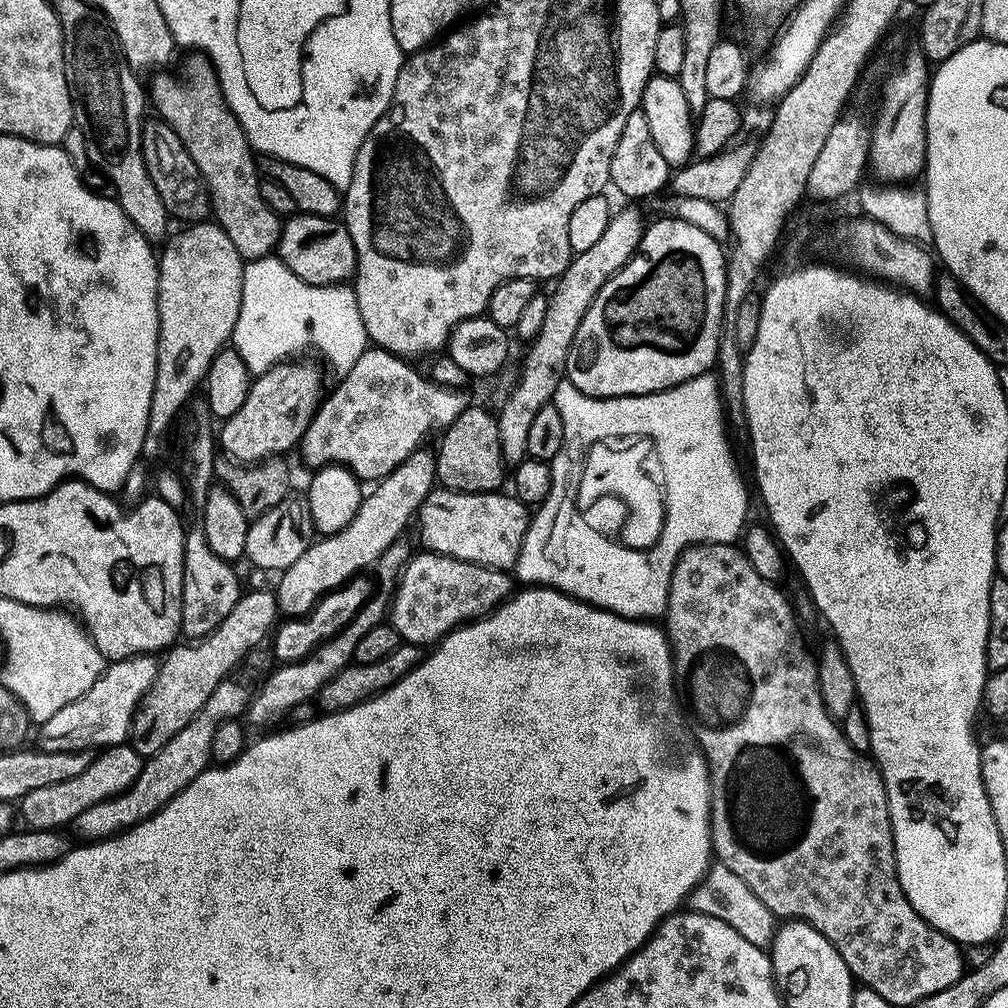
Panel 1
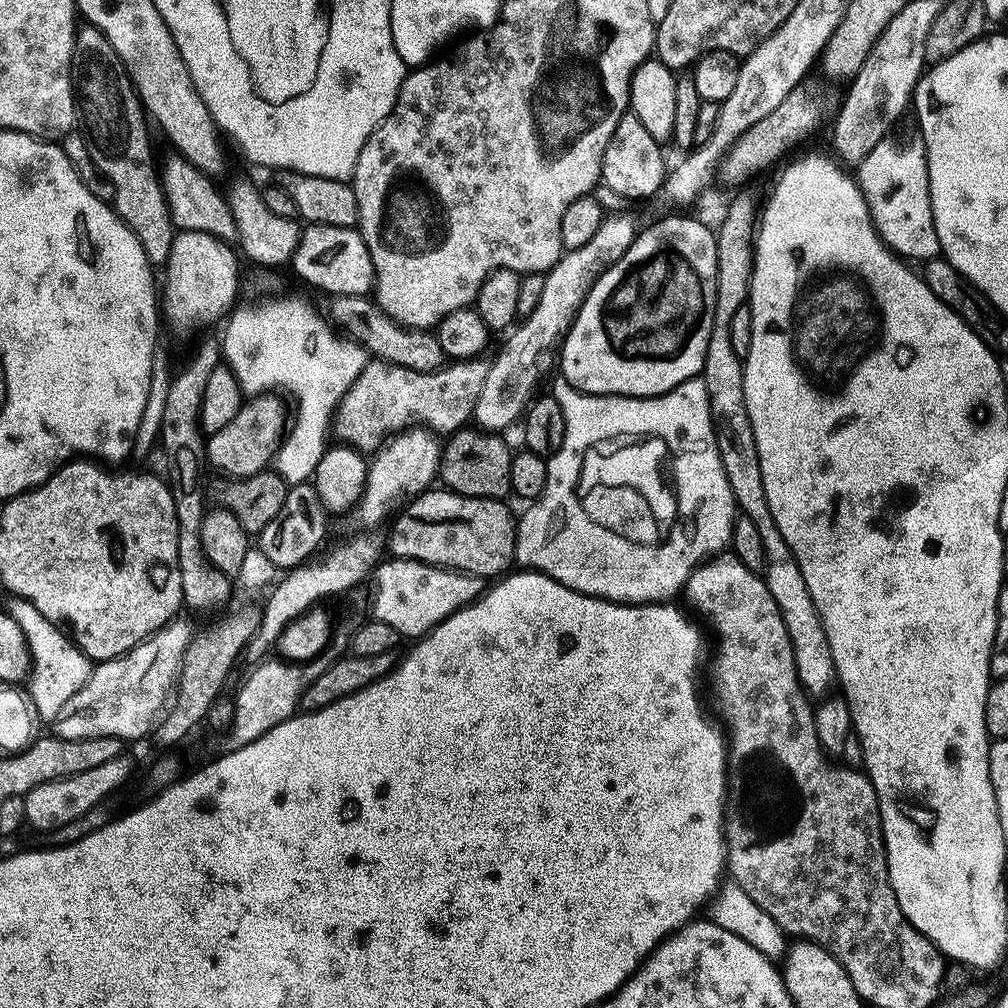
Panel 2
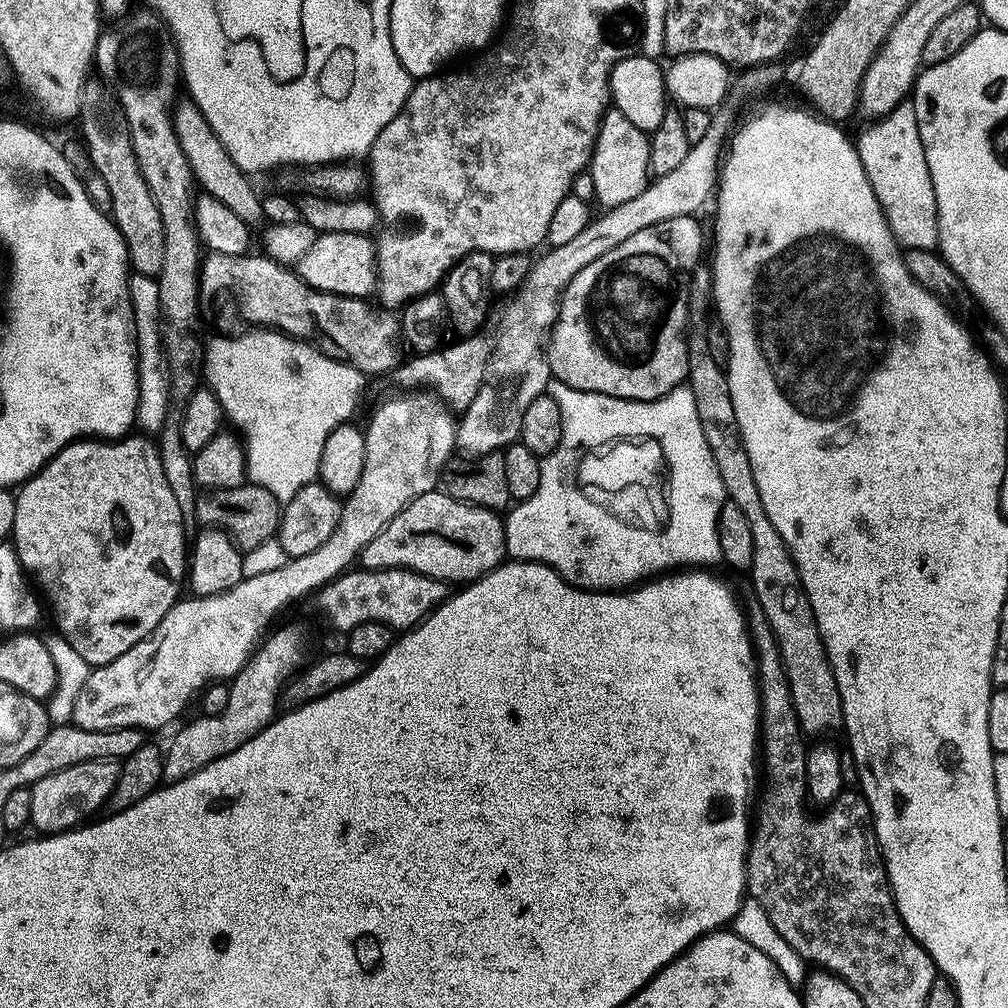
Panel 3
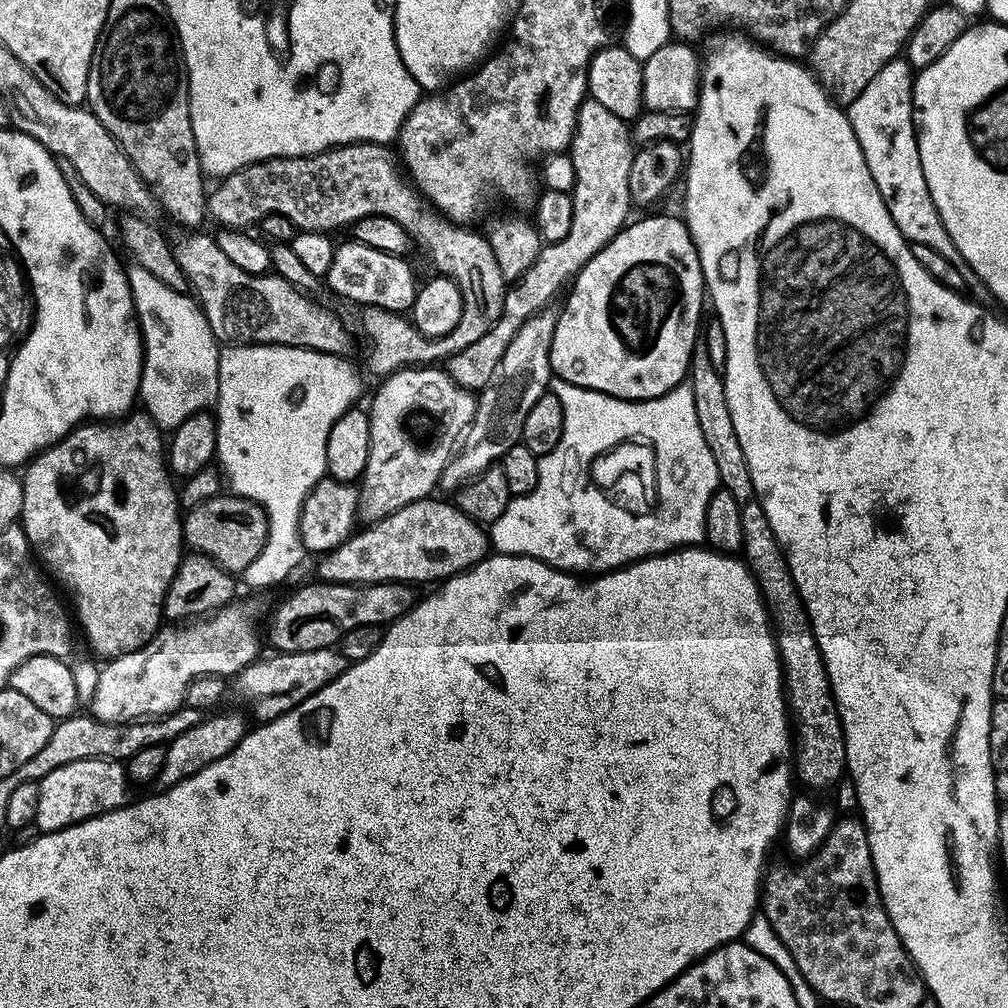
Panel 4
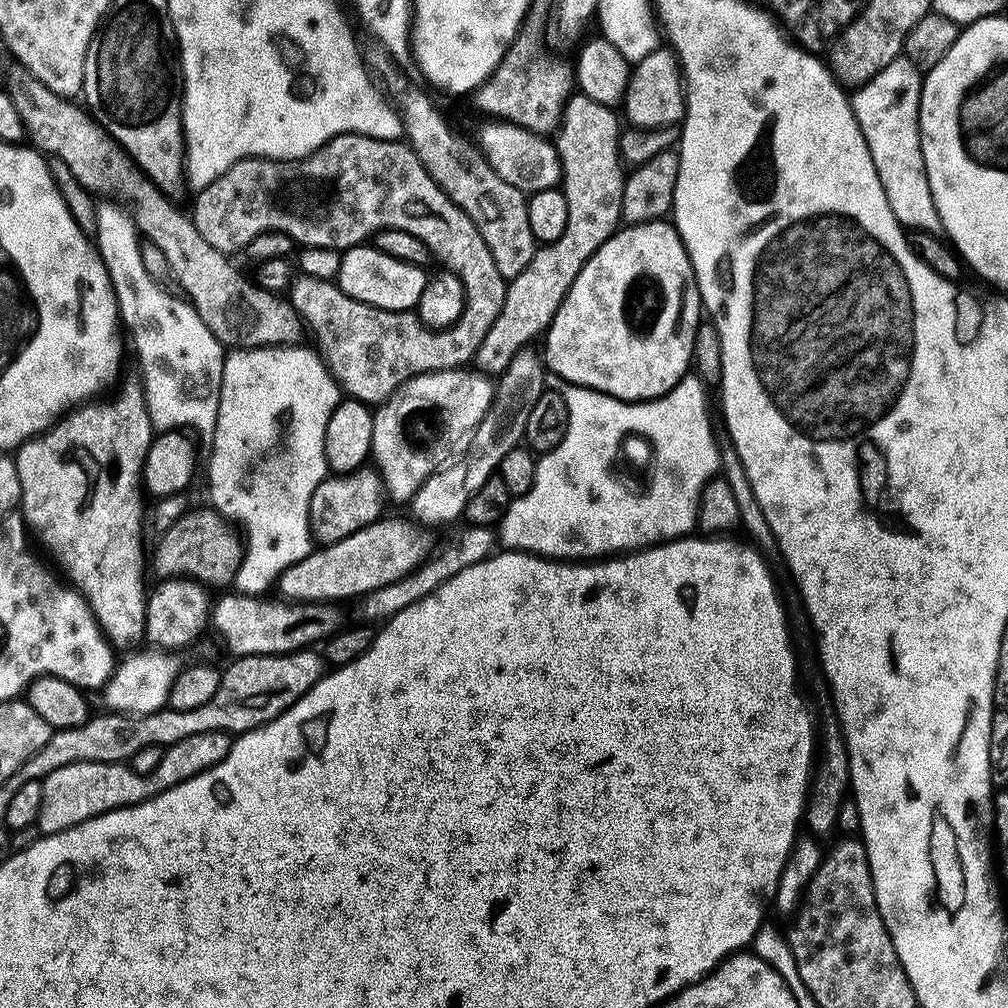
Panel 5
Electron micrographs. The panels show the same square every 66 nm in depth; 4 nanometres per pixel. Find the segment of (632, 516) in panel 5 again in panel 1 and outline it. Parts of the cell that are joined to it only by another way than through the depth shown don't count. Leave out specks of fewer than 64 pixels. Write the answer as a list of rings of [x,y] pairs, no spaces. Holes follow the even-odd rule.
[[[709,374],[707,376],[699,376],[694,378],[690,382],[680,384],[676,388],[670,389],[668,392],[655,392],[653,396],[617,396],[615,400],[597,400],[595,396],[587,396],[582,394],[575,388],[573,384],[566,378],[558,386],[556,391],[555,406],[557,410],[562,414],[562,422],[566,422],[566,442],[562,446],[562,454],[558,454],[556,460],[551,461],[552,465],[552,480],[576,480],[574,476],[578,476],[578,470],[580,470],[580,462],[582,462],[582,454],[586,450],[588,444],[592,444],[596,440],[596,434],[624,434],[624,432],[636,432],[636,424],[630,420],[630,418],[650,418],[650,424],[646,420],[644,430],[646,426],[650,428],[652,432],[652,418],[654,418],[654,434],[662,434],[662,456],[668,454],[670,458],[670,500],[672,500],[672,508],[670,508],[670,524],[668,524],[668,532],[660,538],[660,544],[658,546],[642,546],[641,548],[627,548],[624,554],[622,552],[622,544],[616,540],[610,540],[610,542],[602,542],[602,544],[608,544],[606,548],[600,548],[598,542],[580,542],[578,538],[578,530],[576,528],[570,528],[568,520],[564,522],[564,516],[560,516],[560,520],[556,520],[556,508],[548,508],[548,512],[540,514],[535,513],[534,519],[531,521],[527,537],[524,541],[524,547],[520,554],[520,562],[518,565],[518,573],[525,581],[523,582],[528,586],[543,586],[545,588],[555,588],[558,592],[563,592],[565,596],[570,596],[574,600],[582,600],[586,604],[591,604],[594,608],[602,608],[606,612],[612,612],[615,616],[624,616],[627,620],[643,620],[645,622],[656,622],[660,619],[667,617],[668,614],[668,595],[670,594],[670,586],[672,585],[672,575],[676,569],[676,563],[680,561],[680,556],[684,553],[685,548],[689,546],[695,546],[697,544],[736,544],[737,541],[745,535],[746,525],[749,523],[748,520],[748,488],[744,485],[744,480],[740,477],[740,472],[736,469],[736,460],[732,457],[732,448],[728,445],[728,428],[724,425],[724,400],[725,397],[722,395],[722,384],[715,375]]]

